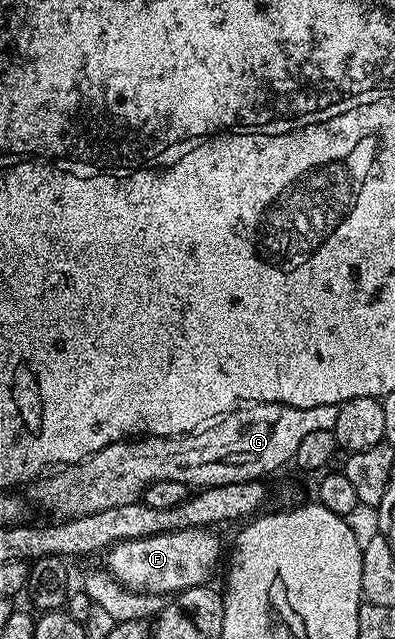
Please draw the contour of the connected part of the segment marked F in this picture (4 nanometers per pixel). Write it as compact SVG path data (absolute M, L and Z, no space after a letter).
M196 527L116 542L107 552L106 571L124 588L153 597L205 586L220 559L220 539L214 532L207 527Z

